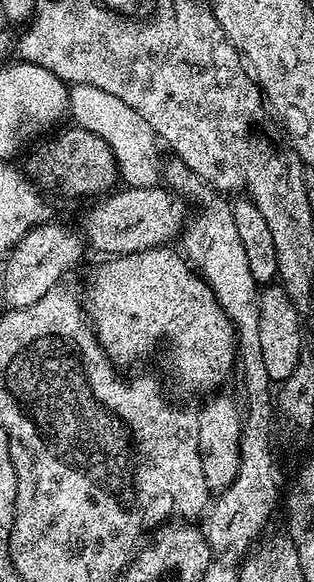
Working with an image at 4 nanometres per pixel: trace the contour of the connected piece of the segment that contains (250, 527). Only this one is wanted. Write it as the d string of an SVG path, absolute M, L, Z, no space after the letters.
M176 157L170 160L163 167L164 182L176 194L197 202L197 216L194 219L192 216L183 228L183 253L193 270L213 290L237 333L235 371L238 376L241 374L240 398L243 400L239 473L235 473L235 481L231 481L231 485L227 485L227 489L212 500L207 511L209 520L203 523L205 538L214 556L237 561L250 550L254 541L262 538L266 530L264 527L273 515L273 506L279 503L277 479L273 476L277 467L273 464L273 451L269 448L269 438L272 440L275 435L275 395L271 390L271 380L267 377L267 365L263 365L263 349L259 349L261 291L255 277L251 277L251 265L247 265L247 252L243 250L243 241L239 238L233 203L225 200L228 198L222 192L204 183L183 160Z

